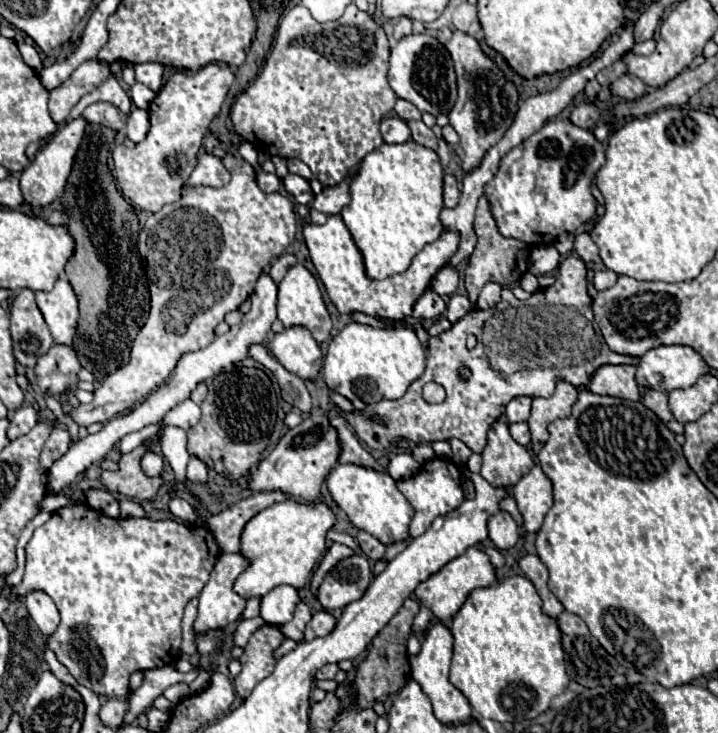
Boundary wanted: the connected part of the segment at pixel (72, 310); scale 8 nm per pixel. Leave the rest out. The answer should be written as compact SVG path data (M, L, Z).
M60 274L50 292L36 292L36 304L54 336L54 342L70 346L78 322L78 300L68 278Z

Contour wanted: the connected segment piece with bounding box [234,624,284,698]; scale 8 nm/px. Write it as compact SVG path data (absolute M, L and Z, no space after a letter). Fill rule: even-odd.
M264 624L250 636L244 654L238 658L242 664L242 672L234 678L234 690L238 692L240 698L248 698L254 686L272 674L278 662L274 650L282 642L284 634L280 632L280 626L272 624Z

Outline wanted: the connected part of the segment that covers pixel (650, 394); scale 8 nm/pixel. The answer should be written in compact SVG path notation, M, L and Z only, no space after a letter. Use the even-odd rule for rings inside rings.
M646 390L642 396L642 404L648 406L662 422L670 422L672 412L668 408L668 394L658 392L658 390Z

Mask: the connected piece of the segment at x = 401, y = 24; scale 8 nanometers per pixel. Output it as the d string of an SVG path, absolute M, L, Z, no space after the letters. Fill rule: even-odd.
M400 18L394 26L394 38L400 40L412 32L412 20L410 18Z

